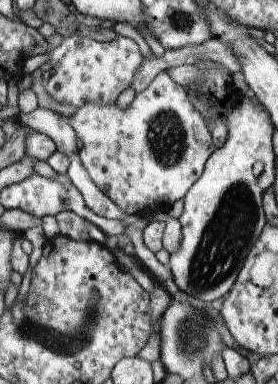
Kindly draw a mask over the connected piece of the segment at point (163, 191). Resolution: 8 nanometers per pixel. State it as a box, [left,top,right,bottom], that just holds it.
[69,72,218,217]

